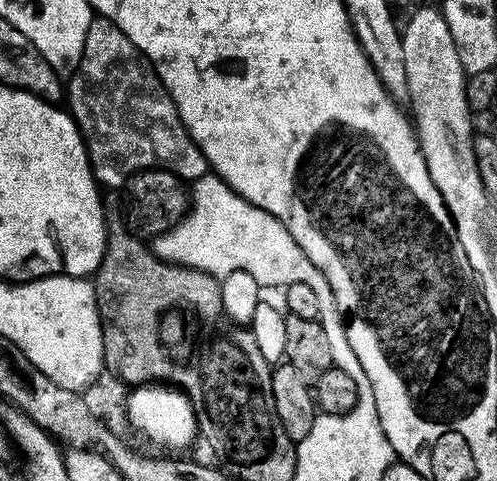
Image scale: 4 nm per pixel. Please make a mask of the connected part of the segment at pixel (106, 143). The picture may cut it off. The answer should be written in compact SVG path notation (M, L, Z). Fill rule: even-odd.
M96 17L88 25L84 53L78 68L68 79L68 99L69 95L68 110L86 142L90 170L103 188L121 188L131 175L145 168L165 168L182 181L193 181L207 174L208 164L204 153L187 133L172 97L154 72L150 60L140 53L140 49L136 49L136 45L132 45L132 41L128 41L128 37L112 20Z

